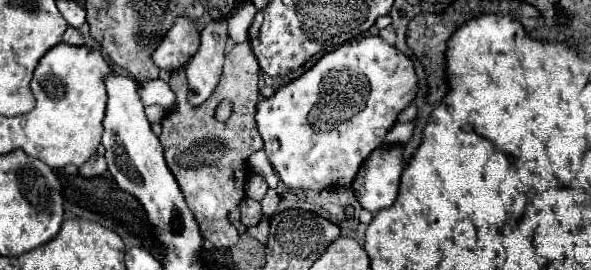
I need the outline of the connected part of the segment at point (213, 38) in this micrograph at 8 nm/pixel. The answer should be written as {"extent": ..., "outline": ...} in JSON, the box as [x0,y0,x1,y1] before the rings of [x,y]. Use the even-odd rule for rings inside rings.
{"extent":[186,22,226,106],"outline":[[[210,22],[200,34],[200,48],[196,56],[186,64],[188,78],[188,102],[192,106],[204,104],[222,76],[224,44],[226,44],[226,22]]]}

